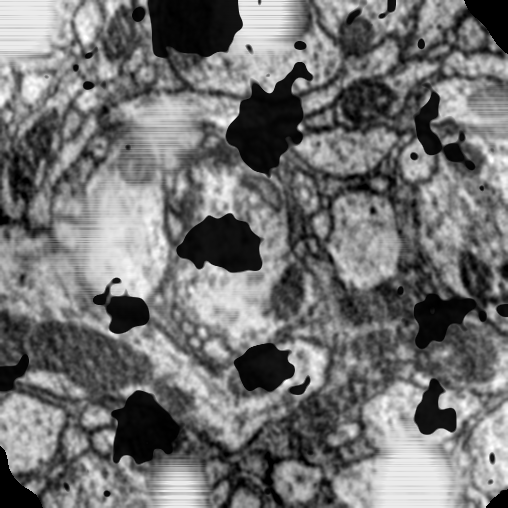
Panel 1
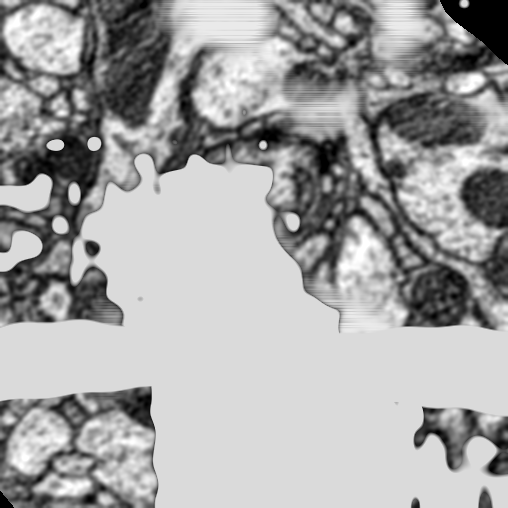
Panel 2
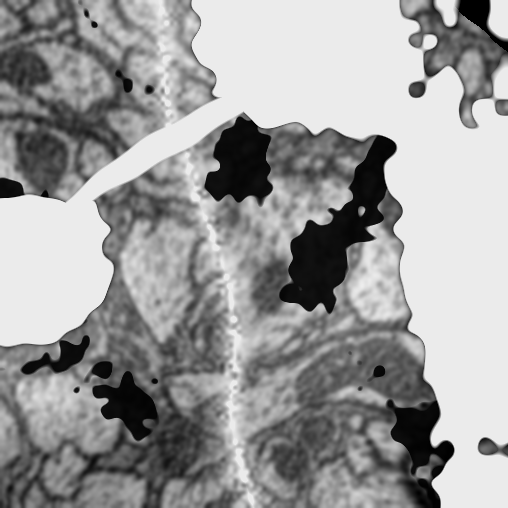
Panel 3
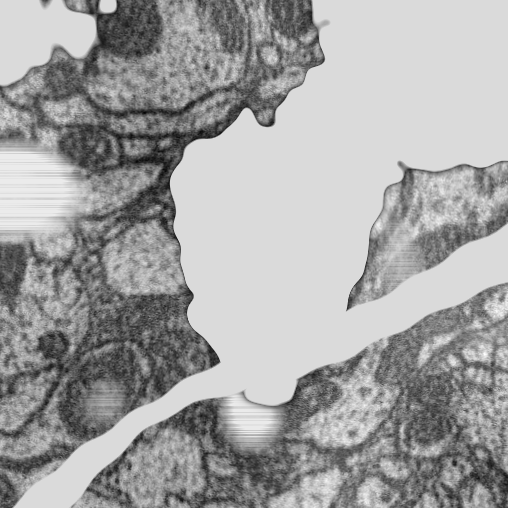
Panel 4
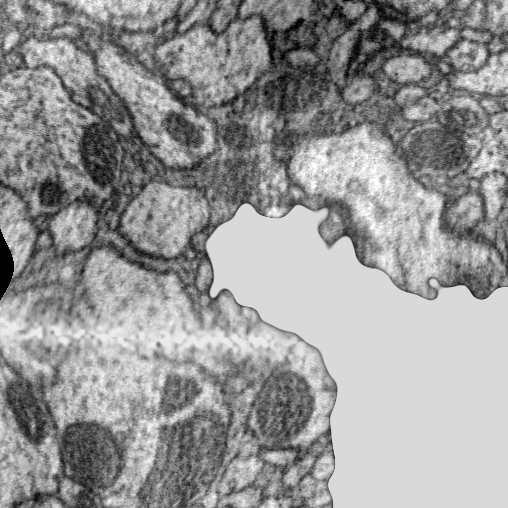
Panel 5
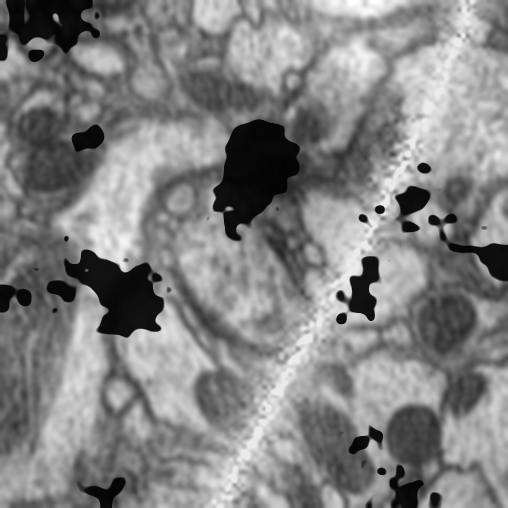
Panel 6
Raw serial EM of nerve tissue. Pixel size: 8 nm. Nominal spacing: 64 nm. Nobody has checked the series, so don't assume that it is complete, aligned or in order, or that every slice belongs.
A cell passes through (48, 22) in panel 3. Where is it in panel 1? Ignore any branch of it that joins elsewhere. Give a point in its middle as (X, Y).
(472, 37)

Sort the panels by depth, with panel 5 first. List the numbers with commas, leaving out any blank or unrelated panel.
5, 6, 2, 1, 4, 3

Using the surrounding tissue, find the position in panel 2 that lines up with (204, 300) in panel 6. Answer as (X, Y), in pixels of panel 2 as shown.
(248, 151)

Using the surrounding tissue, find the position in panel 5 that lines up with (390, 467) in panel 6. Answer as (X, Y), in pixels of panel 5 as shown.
(117, 492)

